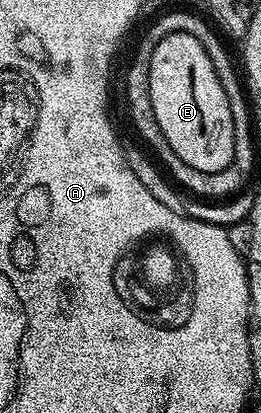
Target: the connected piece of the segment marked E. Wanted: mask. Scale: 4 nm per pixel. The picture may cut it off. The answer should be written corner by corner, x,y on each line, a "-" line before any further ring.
173,33
173,39
165,38
161,47
155,45
151,53
150,95
159,129
180,160
205,173
216,173
234,166
233,155
238,154
238,149
235,145
229,98
215,73
215,65
211,65
211,57
207,57
207,49
203,49
203,45
199,45
191,33

